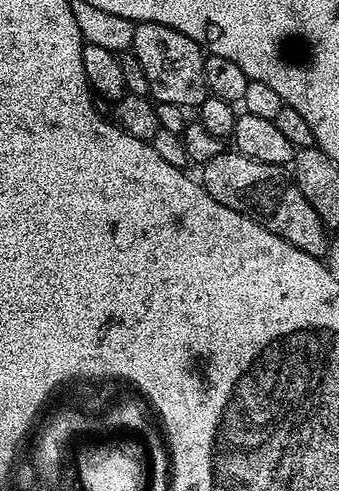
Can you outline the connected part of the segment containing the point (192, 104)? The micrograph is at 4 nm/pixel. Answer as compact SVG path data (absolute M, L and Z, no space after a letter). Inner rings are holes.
M144 20L135 23L132 38L134 56L144 66L144 78L148 78L149 95L157 103L174 103L185 110L197 109L208 95L204 82L204 62L206 56L202 45L192 38L164 26L160 22Z

